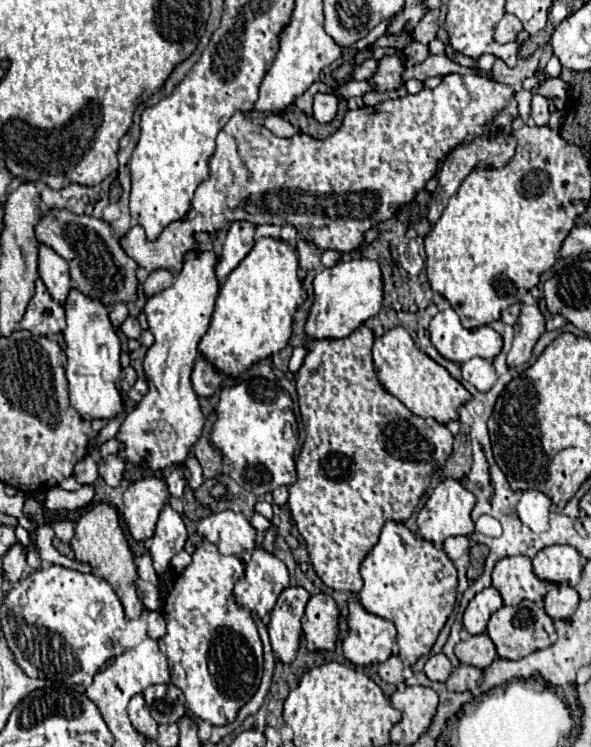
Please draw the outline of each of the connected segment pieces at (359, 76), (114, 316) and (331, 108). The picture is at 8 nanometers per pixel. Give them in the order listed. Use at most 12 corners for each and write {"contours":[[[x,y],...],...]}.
{"contours":[[[366,60],[354,70],[354,80],[368,80],[376,68],[378,60]],[[124,304],[110,310],[110,322],[118,328],[128,316]],[[336,88],[314,96],[314,118],[330,122],[338,110]]]}

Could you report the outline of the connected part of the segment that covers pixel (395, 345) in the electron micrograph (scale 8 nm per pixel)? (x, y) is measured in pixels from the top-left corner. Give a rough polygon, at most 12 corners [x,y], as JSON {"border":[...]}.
{"border":[[402,326],[376,338],[382,386],[420,418],[456,420],[472,394]]}

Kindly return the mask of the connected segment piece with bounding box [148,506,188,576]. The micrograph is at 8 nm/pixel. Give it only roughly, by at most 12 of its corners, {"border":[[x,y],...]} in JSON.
{"border":[[170,506],[160,514],[148,554],[158,576],[184,548],[182,516]]}

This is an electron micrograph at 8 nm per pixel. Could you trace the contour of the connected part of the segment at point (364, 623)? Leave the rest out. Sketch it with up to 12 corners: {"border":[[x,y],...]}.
{"border":[[352,598],[344,656],[354,666],[386,662],[396,626]]}

